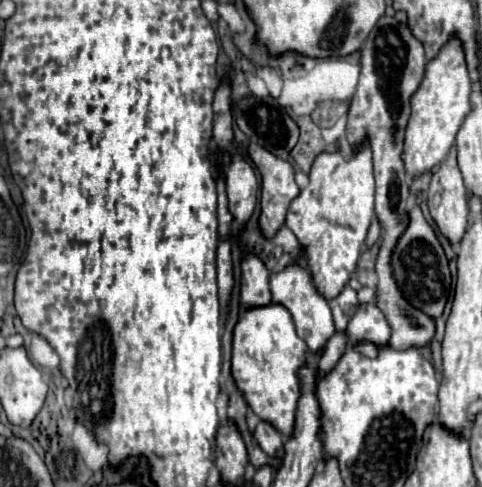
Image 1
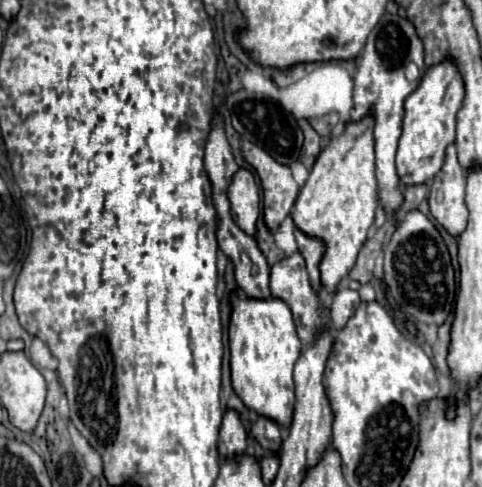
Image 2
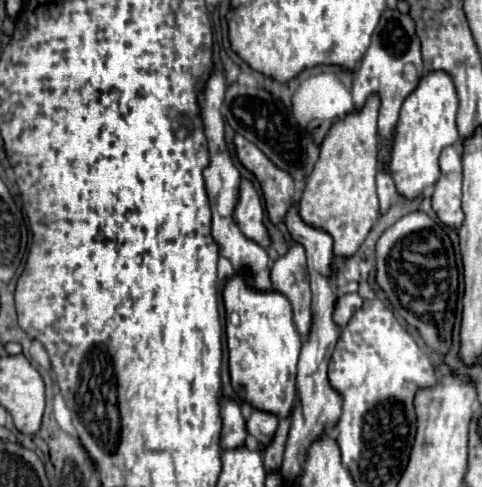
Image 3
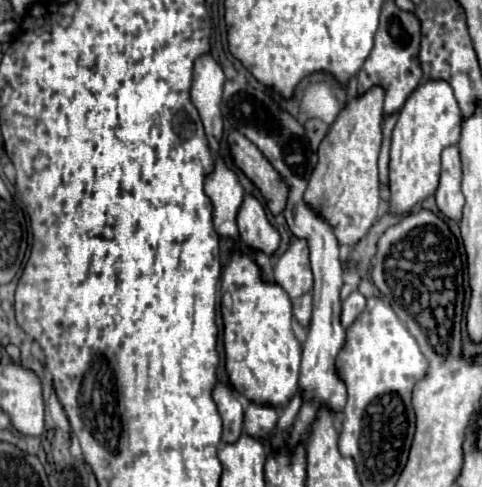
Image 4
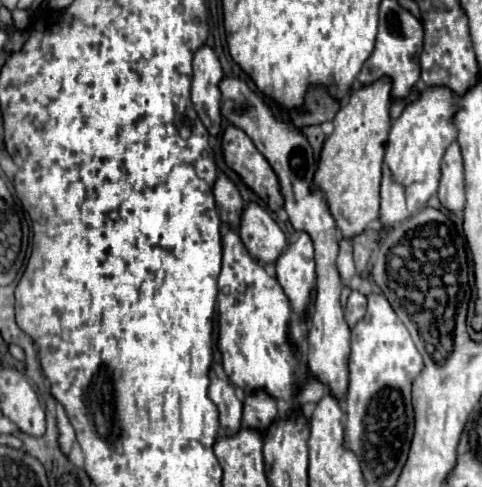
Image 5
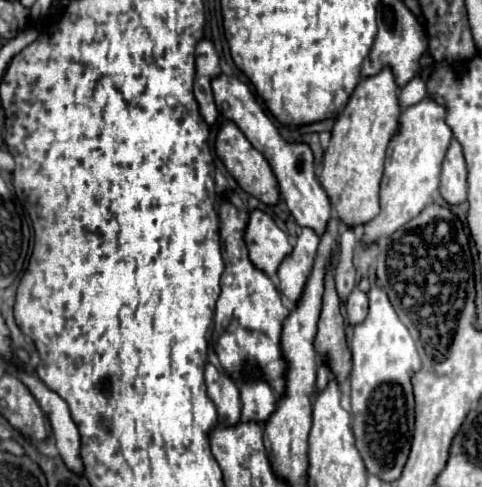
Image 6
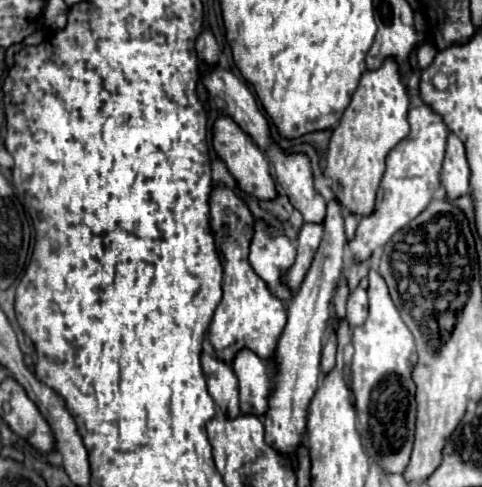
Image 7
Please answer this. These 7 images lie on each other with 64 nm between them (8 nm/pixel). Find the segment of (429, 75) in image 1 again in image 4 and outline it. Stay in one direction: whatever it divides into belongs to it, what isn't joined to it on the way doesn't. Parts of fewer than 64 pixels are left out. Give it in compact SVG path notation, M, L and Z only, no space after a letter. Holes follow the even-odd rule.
M428 80L412 92L392 130L388 164L390 200L386 202L386 210L390 214L410 214L416 204L424 202L436 192L440 180L440 154L446 146L452 146L460 140L460 122L462 112L448 82Z

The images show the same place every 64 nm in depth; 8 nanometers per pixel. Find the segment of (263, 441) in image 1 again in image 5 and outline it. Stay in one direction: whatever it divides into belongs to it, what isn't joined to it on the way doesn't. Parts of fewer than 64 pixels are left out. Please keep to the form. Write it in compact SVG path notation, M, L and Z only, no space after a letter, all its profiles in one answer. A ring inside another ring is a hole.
M258 388L258 390L252 390L250 394L246 394L244 414L242 414L244 428L256 428L260 434L264 434L276 416L278 416L276 400L266 390Z

